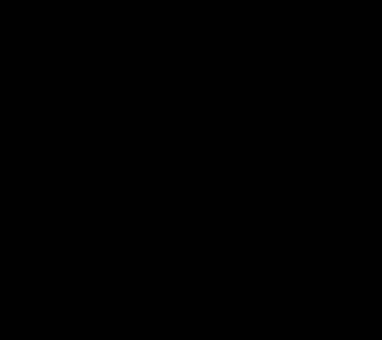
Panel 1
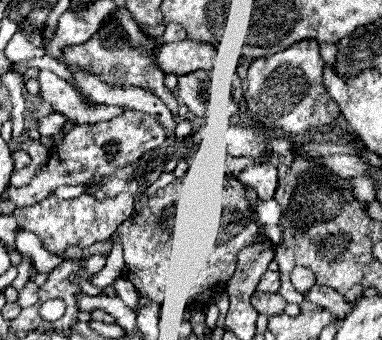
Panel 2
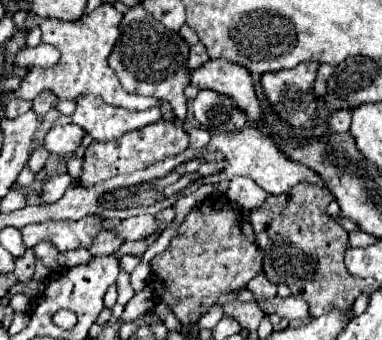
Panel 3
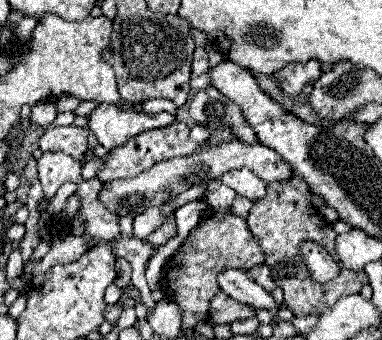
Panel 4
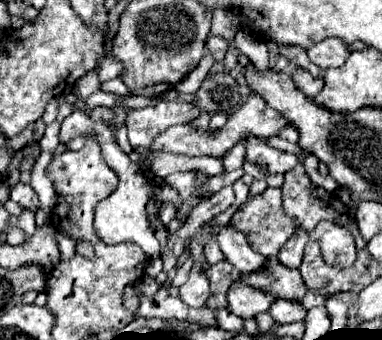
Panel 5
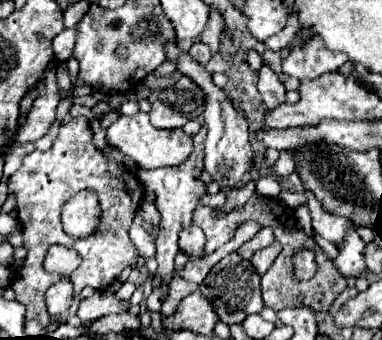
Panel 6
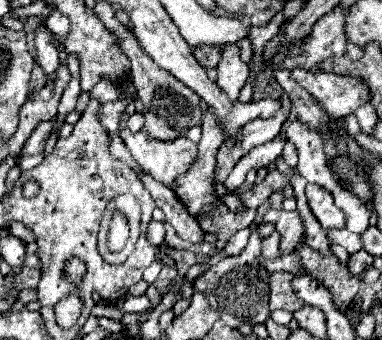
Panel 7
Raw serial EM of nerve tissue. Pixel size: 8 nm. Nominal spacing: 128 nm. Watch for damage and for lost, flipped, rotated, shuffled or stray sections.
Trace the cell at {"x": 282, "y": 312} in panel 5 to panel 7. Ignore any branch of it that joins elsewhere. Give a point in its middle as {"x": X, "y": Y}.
{"x": 279, "y": 334}

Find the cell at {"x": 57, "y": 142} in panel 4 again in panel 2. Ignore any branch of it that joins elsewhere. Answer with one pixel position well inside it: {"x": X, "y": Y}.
{"x": 51, "y": 126}

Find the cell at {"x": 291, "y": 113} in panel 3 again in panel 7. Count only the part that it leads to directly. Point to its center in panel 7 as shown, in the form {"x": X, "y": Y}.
{"x": 328, "y": 38}

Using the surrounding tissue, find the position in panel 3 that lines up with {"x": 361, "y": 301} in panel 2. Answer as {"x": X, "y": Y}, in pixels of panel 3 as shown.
{"x": 348, "y": 322}

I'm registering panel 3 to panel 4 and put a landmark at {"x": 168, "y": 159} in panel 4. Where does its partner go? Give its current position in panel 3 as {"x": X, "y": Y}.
{"x": 168, "y": 159}

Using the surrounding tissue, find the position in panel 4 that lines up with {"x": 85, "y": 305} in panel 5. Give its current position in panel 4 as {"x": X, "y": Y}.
{"x": 60, "y": 314}

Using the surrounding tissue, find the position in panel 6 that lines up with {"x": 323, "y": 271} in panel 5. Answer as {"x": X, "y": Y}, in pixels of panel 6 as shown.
{"x": 287, "y": 286}

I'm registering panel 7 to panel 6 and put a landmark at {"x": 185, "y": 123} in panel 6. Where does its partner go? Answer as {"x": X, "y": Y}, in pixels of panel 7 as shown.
{"x": 190, "y": 128}

